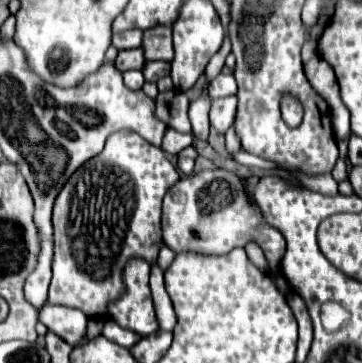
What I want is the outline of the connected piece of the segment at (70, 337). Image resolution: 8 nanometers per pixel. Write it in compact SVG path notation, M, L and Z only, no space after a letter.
M46 302L40 308L40 322L46 324L48 330L54 330L54 334L58 334L60 338L66 338L72 346L76 346L84 338L88 316L82 310Z

